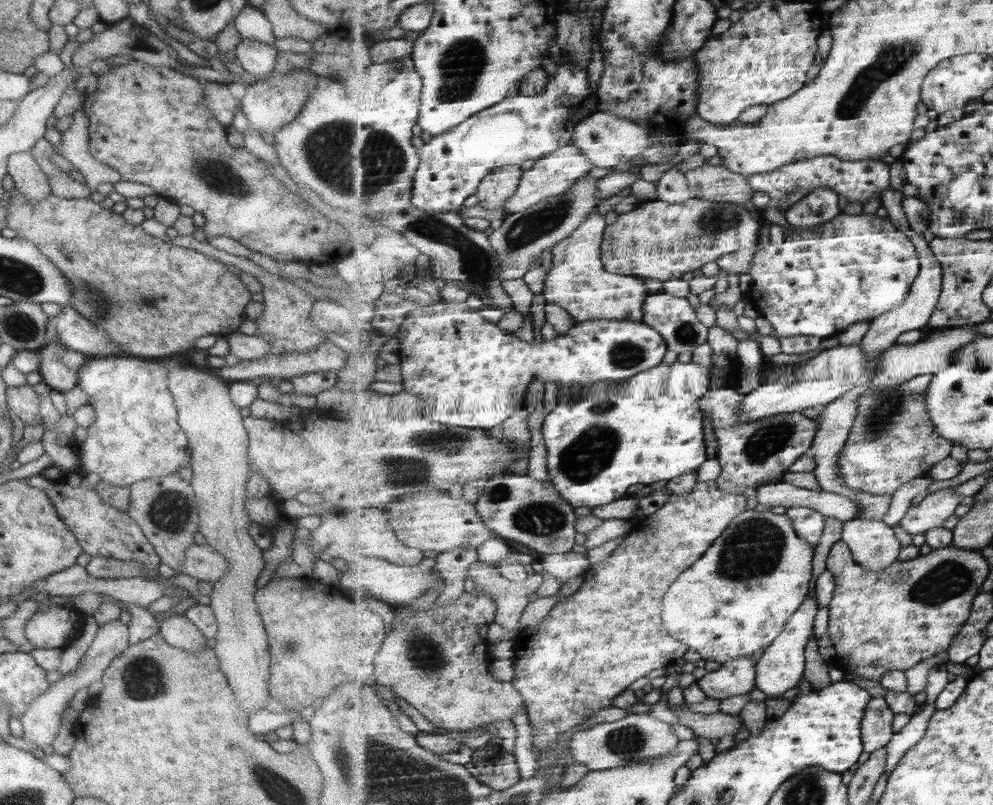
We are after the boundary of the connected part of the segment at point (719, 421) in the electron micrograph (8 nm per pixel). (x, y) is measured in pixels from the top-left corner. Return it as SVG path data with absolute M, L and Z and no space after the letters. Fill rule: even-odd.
M711 384L709 391L699 399L701 412L704 418L709 418L713 424L714 434L718 441L717 459L722 464L722 473L716 481L719 484L721 492L743 494L749 488L755 489L761 481L767 481L774 476L783 476L789 472L789 468L801 458L801 456L812 453L813 442L819 434L821 428L821 419L813 419L801 413L783 413L777 414L751 423L741 423L741 404L745 400L746 394L737 392L737 385L725 387L727 384Z

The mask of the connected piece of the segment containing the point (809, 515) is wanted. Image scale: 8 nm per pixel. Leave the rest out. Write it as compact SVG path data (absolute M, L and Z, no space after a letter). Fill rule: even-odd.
M805 506L788 508L785 513L793 521L793 527L799 537L809 541L817 550L817 545L823 539L823 528L825 528L827 517Z

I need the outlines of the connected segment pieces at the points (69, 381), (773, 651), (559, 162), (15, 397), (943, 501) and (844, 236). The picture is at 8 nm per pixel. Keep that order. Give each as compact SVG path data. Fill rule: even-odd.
M56 331L47 332L46 344L39 350L39 374L50 389L62 393L76 386L77 371L69 370L59 360L66 349L60 344Z
M807 594L805 603L789 619L783 632L772 642L769 648L765 649L763 656L757 661L756 688L766 696L789 696L791 690L799 687L803 680L803 670L805 670L805 650L807 650L807 640L813 633L813 624L817 616L819 604L816 594Z
M572 143L555 150L552 154L545 155L536 161L528 171L523 173L517 193L504 205L506 214L511 215L522 212L527 208L540 204L542 200L565 194L567 190L571 190L571 186L579 178L583 178L593 167L593 162L589 162L589 158L583 154L583 150Z
M31 385L5 387L5 400L9 410L27 426L41 423L39 414L39 396L35 394Z
M953 488L927 494L919 505L911 505L898 523L911 536L925 536L932 528L939 528L960 508L961 498Z
M842 213L830 222L815 226L814 228L805 228L798 230L789 226L786 239L781 244L770 244L768 247L758 250L755 253L751 267L750 276L752 277L753 287L750 291L749 301L756 307L760 316L766 318L771 325L777 337L791 336L815 336L821 339L837 336L843 330L847 330L855 322L872 322L882 314L893 310L895 306L901 306L909 296L913 284L917 281L921 271L920 254L916 250L916 244L912 242L909 235L897 230L896 224L887 217L879 217L876 214L857 214L847 215Z

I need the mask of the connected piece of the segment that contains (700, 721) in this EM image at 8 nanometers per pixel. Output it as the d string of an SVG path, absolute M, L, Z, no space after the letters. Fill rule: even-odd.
M674 711L680 724L689 726L695 731L696 736L713 740L723 736L735 736L744 727L744 721L739 716L723 714L697 714L697 712Z

